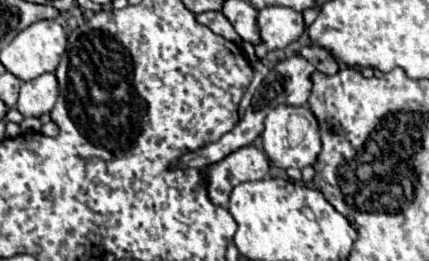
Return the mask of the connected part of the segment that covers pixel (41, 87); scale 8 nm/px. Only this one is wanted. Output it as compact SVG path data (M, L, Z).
M44 73L32 81L22 83L16 109L24 117L40 117L42 113L50 113L54 109L56 97L58 97L56 75Z

